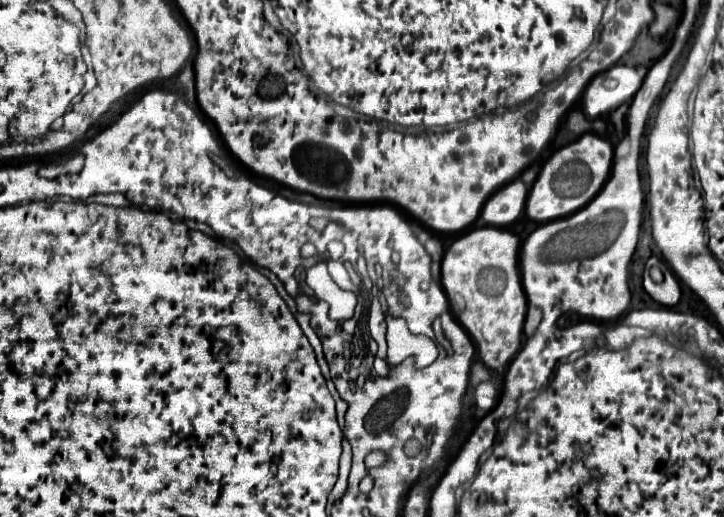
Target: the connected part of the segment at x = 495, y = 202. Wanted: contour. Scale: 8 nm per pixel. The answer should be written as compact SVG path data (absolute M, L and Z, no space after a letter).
M516 178L488 198L488 202L482 208L480 218L488 226L504 228L522 214L522 210L526 206L526 196L528 196L526 184L520 178Z

